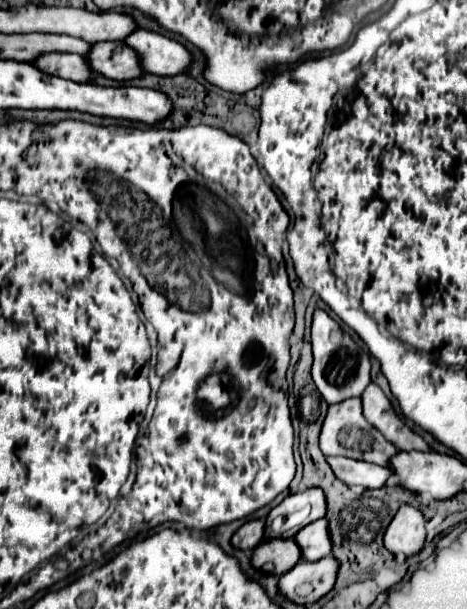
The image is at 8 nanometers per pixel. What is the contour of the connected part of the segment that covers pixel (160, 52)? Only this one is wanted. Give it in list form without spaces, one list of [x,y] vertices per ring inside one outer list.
[[[137,29],[127,35],[123,43],[137,51],[145,73],[177,75],[183,73],[191,61],[189,51],[181,43],[153,31]]]

